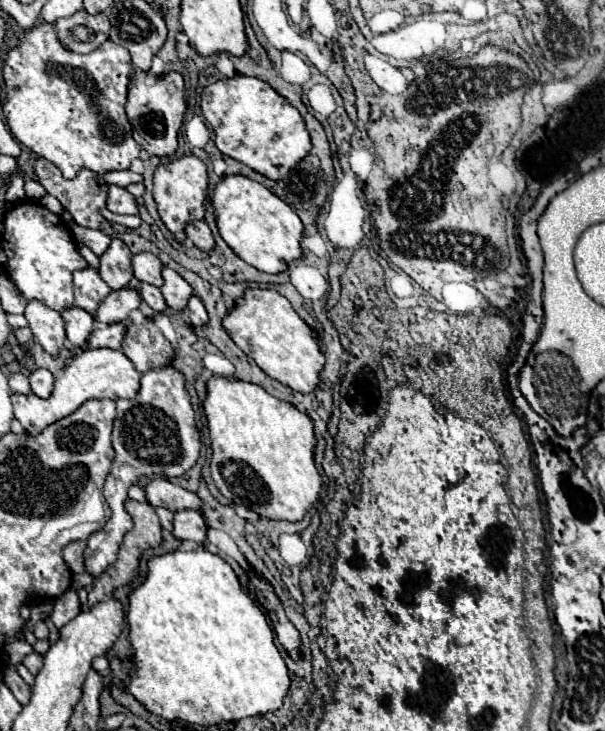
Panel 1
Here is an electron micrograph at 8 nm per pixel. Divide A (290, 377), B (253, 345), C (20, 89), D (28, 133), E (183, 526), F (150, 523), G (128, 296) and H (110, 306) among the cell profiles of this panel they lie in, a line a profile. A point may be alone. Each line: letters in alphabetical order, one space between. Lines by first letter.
A B
C D
E
F
G H

